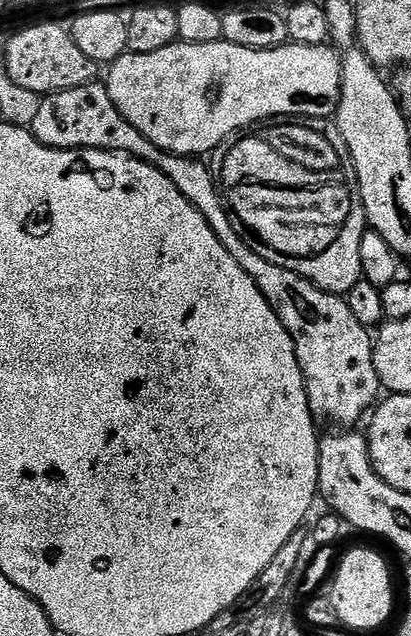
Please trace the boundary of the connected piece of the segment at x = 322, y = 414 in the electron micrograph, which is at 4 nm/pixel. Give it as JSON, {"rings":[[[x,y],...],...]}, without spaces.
{"rings":[[[99,80],[86,82],[84,86],[69,88],[65,92],[46,95],[40,101],[37,116],[31,122],[29,129],[35,135],[35,139],[46,146],[52,146],[58,150],[116,150],[122,154],[131,154],[135,158],[149,163],[150,166],[156,166],[162,174],[169,176],[169,180],[173,180],[173,184],[177,184],[181,196],[185,196],[185,200],[189,200],[189,204],[193,204],[197,208],[197,212],[201,212],[201,216],[205,216],[209,228],[213,228],[213,232],[217,236],[217,240],[221,240],[225,252],[229,252],[229,256],[233,256],[233,260],[237,260],[240,268],[249,272],[253,284],[257,284],[257,288],[261,288],[265,300],[269,300],[273,312],[277,312],[281,324],[285,324],[285,328],[293,340],[293,348],[297,352],[297,364],[303,373],[312,416],[320,423],[332,422],[335,425],[332,427],[335,428],[355,428],[358,427],[355,425],[359,421],[361,421],[360,423],[364,421],[365,415],[376,405],[381,394],[375,367],[375,347],[368,327],[362,326],[353,317],[353,312],[349,312],[349,304],[340,295],[326,294],[324,290],[317,288],[297,272],[289,272],[289,268],[281,268],[277,264],[269,264],[269,260],[257,256],[257,252],[253,252],[253,248],[249,248],[249,244],[245,244],[245,240],[241,240],[241,236],[237,236],[227,215],[227,210],[223,207],[220,183],[217,181],[212,167],[203,163],[206,161],[186,154],[166,154],[161,148],[157,148],[157,144],[145,140],[145,136],[141,136],[141,132],[137,132],[137,128],[133,128],[129,124],[129,120],[125,120],[125,116],[121,116],[121,112],[117,112],[106,85]]]}

